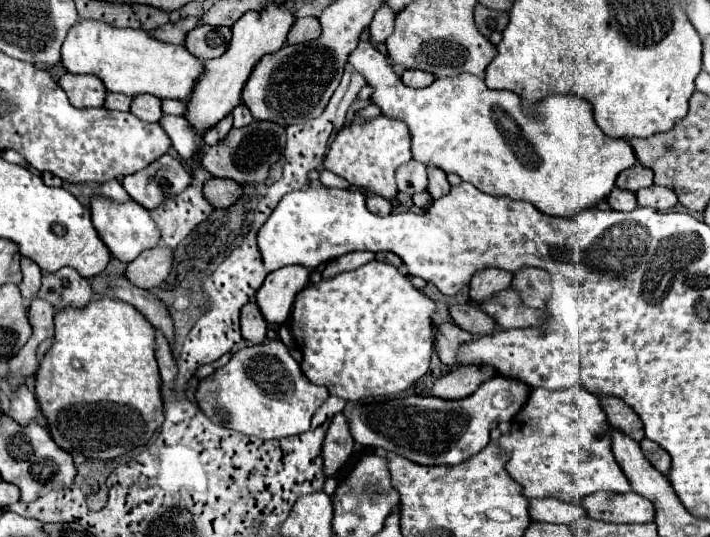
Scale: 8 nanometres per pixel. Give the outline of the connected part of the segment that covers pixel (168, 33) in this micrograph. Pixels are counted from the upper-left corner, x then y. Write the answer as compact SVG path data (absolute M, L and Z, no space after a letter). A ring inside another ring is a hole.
M185 17L185 19L179 19L177 23L167 23L159 29L155 29L151 33L151 37L155 37L157 41L163 41L163 43L185 43L185 35L187 31L195 29L199 23L199 19L195 17Z

